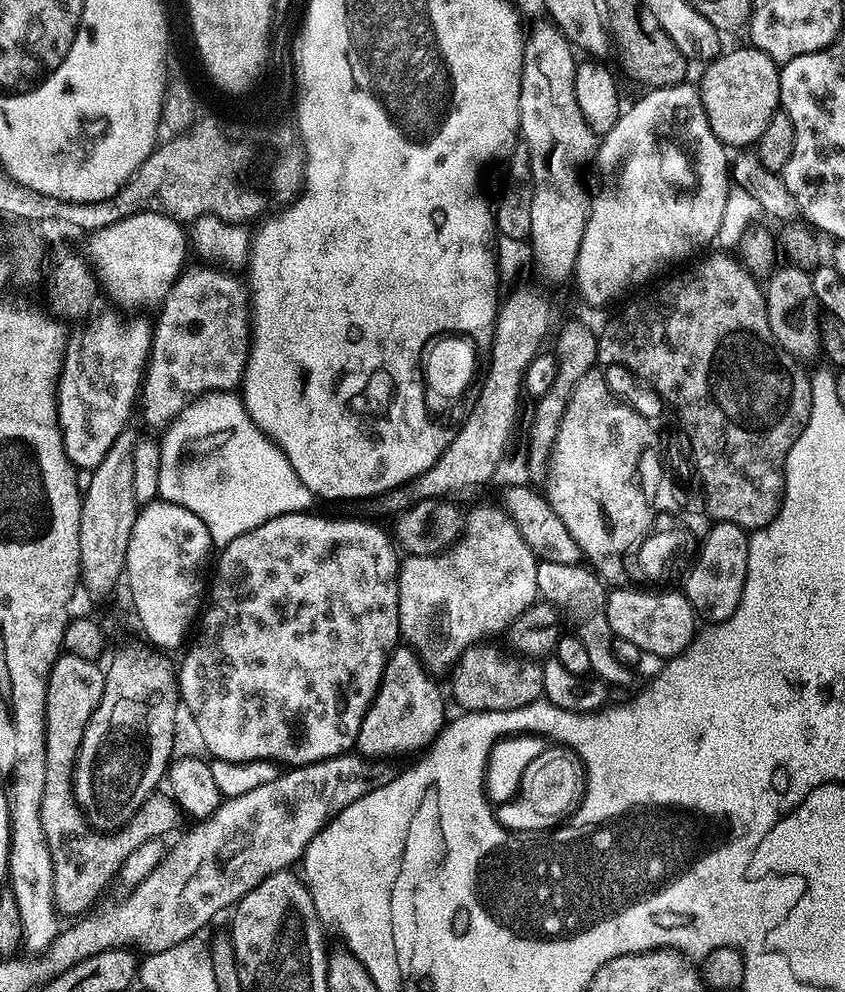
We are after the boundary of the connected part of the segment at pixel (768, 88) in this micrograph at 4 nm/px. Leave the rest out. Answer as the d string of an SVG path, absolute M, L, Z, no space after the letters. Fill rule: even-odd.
M745 46L736 48L733 52L725 51L707 65L704 77L698 80L702 106L708 115L710 130L729 149L744 150L755 145L760 139L762 130L770 126L770 118L780 108L780 68L762 50Z

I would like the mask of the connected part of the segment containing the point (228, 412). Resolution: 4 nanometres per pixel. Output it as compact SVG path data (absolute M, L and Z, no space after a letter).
M218 391L193 399L167 428L164 441L159 441L158 444L159 499L169 500L171 504L198 514L213 545L223 546L234 542L234 538L262 526L262 522L270 518L278 518L291 512L306 512L313 507L312 492L306 490L302 478L294 474L294 466L290 466L286 454L252 421L239 395Z

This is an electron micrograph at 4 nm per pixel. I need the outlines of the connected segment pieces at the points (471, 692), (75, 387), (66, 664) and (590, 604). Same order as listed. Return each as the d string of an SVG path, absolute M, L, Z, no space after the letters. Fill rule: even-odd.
M481 642L467 648L456 661L450 672L452 696L464 712L514 710L543 697L543 667L535 659L509 651L495 648L492 642Z
M100 312L97 314L96 317L93 318L93 320L90 320L90 319L91 318L85 319L83 321L83 323L85 323L85 324L82 325L81 328L78 329L77 332L73 334L73 336L71 333L71 335L69 335L67 337L67 340L66 340L66 343L64 346L64 357L60 363L60 377L56 381L56 420L60 424L60 434L62 436L62 442L64 443L64 453L65 453L65 455L68 456L68 460L72 464L72 467L77 469L77 470L91 470L91 469L97 468L98 465L100 465L100 463L102 462L102 458L106 458L106 454L110 450L110 446L114 446L114 442L118 438L118 434L122 434L129 427L128 419L131 418L132 412L133 412L133 416L134 416L134 409L137 407L137 404L138 404L138 397L140 395L140 389L142 387L142 381L144 378L144 370L145 370L145 367L146 367L147 362L148 362L148 354L149 354L149 352L152 351L153 325L150 323L150 320L147 320L146 317L144 317L144 316L123 316L123 314L120 312Z
M67 654L56 657L54 666L48 675L48 689L46 690L46 706L44 707L44 741L46 742L46 787L42 790L42 830L46 834L46 842L50 846L50 858L54 866L54 898L56 911L64 912L71 918L87 913L92 903L103 892L108 883L113 882L119 873L120 867L128 855L132 854L138 846L148 840L163 837L163 832L168 832L182 819L182 812L177 807L171 795L153 794L145 804L140 807L138 814L123 828L111 833L101 834L93 830L80 808L76 805L72 795L72 769L76 766L76 751L80 748L82 734L98 706L104 693L104 678L106 675L103 667L95 660L74 658Z
M540 560L536 566L536 591L547 603L560 609L563 619L572 623L571 635L582 638L590 657L595 679L616 688L628 688L632 684L631 667L614 658L614 639L610 630L610 618L606 618L606 602L609 589L605 581L591 567L580 564L563 564ZM605 587L605 588L604 588ZM616 687L616 688L615 688Z

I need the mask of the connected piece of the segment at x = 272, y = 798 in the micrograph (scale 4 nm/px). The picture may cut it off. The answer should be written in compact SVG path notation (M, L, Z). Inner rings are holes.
M355 751L343 752L340 756L334 758L326 758L319 760L313 764L301 764L299 766L291 767L289 770L283 771L274 782L268 782L266 786L258 786L255 790L250 790L250 794L242 794L241 796L230 796L223 801L223 804L211 817L207 820L197 823L194 827L177 842L176 845L169 847L164 853L164 859L157 866L157 868L144 880L141 884L133 889L127 898L126 902L117 906L113 912L100 912L97 916L89 915L87 918L80 918L75 921L73 928L65 927L63 931L57 935L56 939L52 941L48 964L52 967L53 973L65 972L70 970L70 966L74 966L78 962L82 962L86 958L90 958L94 954L102 954L108 948L121 948L123 946L137 946L145 948L145 953L151 954L154 952L161 952L162 950L170 950L170 946L178 946L185 942L191 941L195 932L200 932L212 919L215 918L219 912L227 913L229 909L237 904L238 901L250 891L254 886L258 886L258 882L262 882L266 878L270 878L270 874L275 872L283 872L293 867L292 863L299 861L303 857L306 846L315 836L320 833L324 825L340 812L346 806L350 806L350 802L358 802L358 798L362 798L368 792L378 790L382 786L386 786L386 782L394 782L394 778L398 775L398 768L392 765L393 761L388 758L369 758L357 754Z

